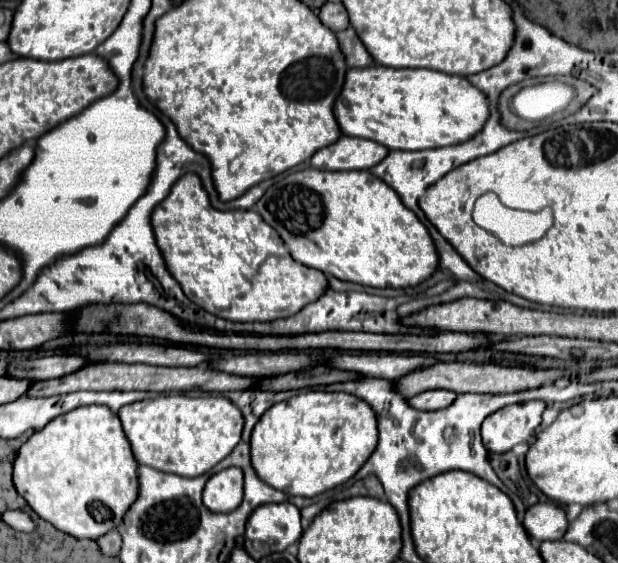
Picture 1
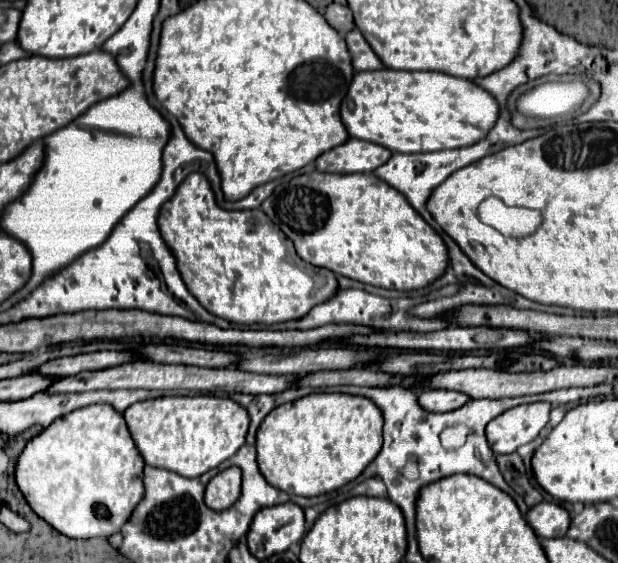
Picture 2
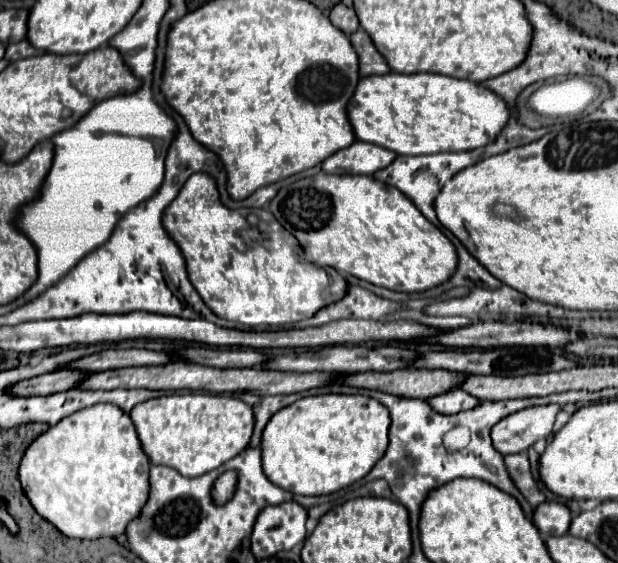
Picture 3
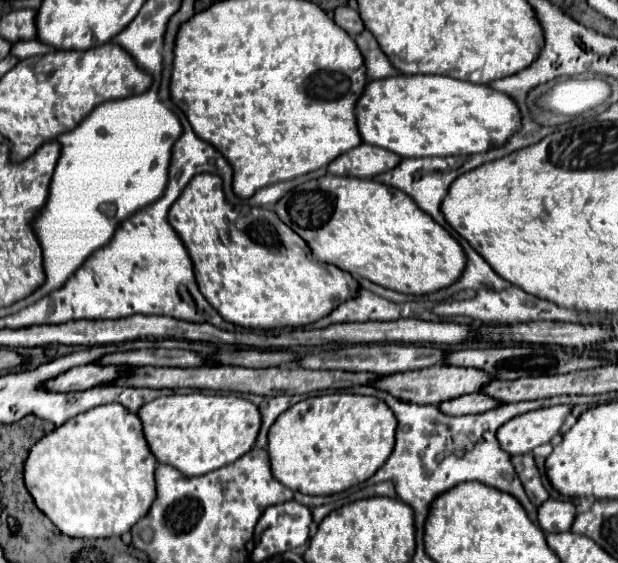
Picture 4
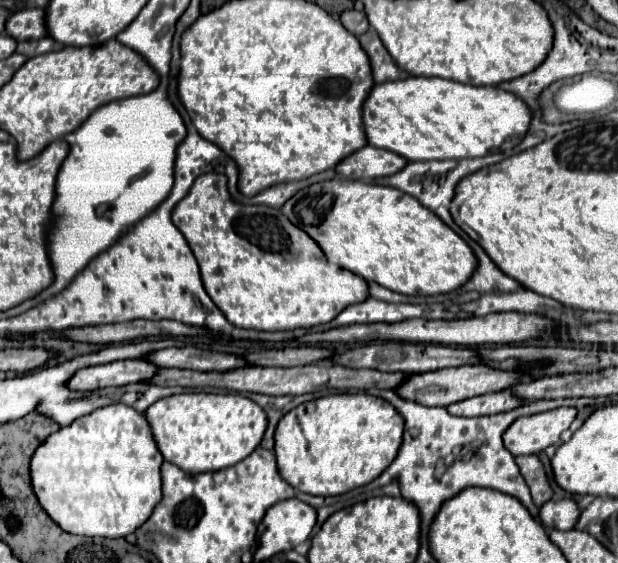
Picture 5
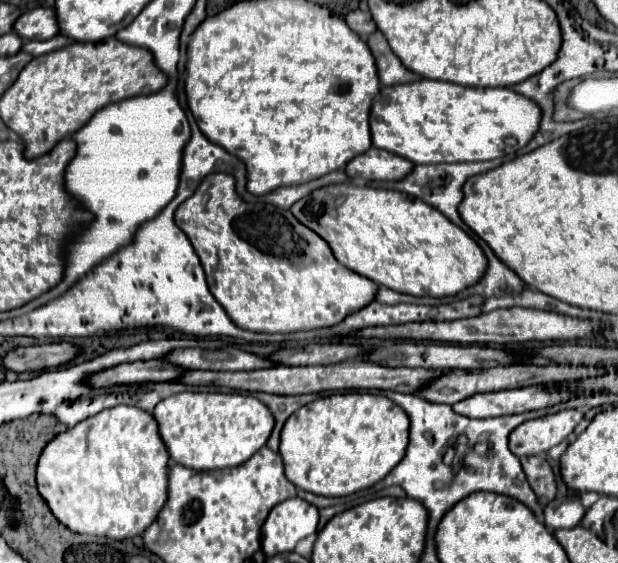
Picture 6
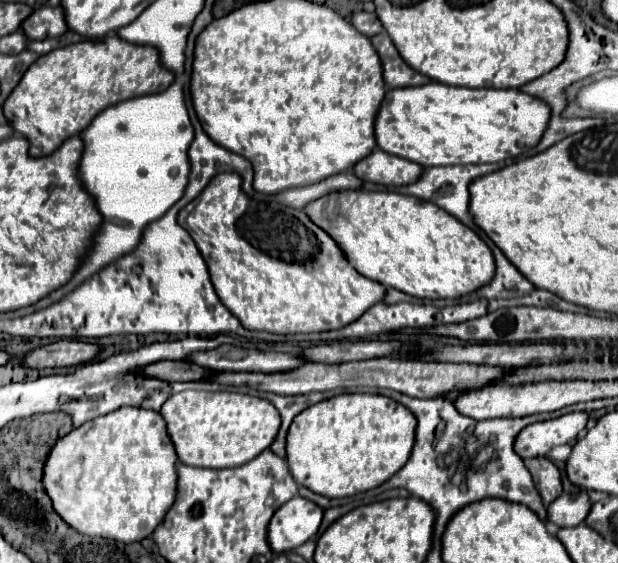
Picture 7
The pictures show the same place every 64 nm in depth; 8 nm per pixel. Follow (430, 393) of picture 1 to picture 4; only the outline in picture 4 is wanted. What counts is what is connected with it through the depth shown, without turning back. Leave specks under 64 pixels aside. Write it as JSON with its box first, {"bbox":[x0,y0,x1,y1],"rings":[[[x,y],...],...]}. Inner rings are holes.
{"bbox":[438,394,496,416],"rings":[[[462,394],[458,398],[446,400],[442,404],[438,404],[438,410],[442,410],[444,414],[450,416],[460,416],[460,414],[480,414],[486,412],[488,408],[496,408],[496,400],[488,400],[488,396],[480,396],[480,394]]]}

